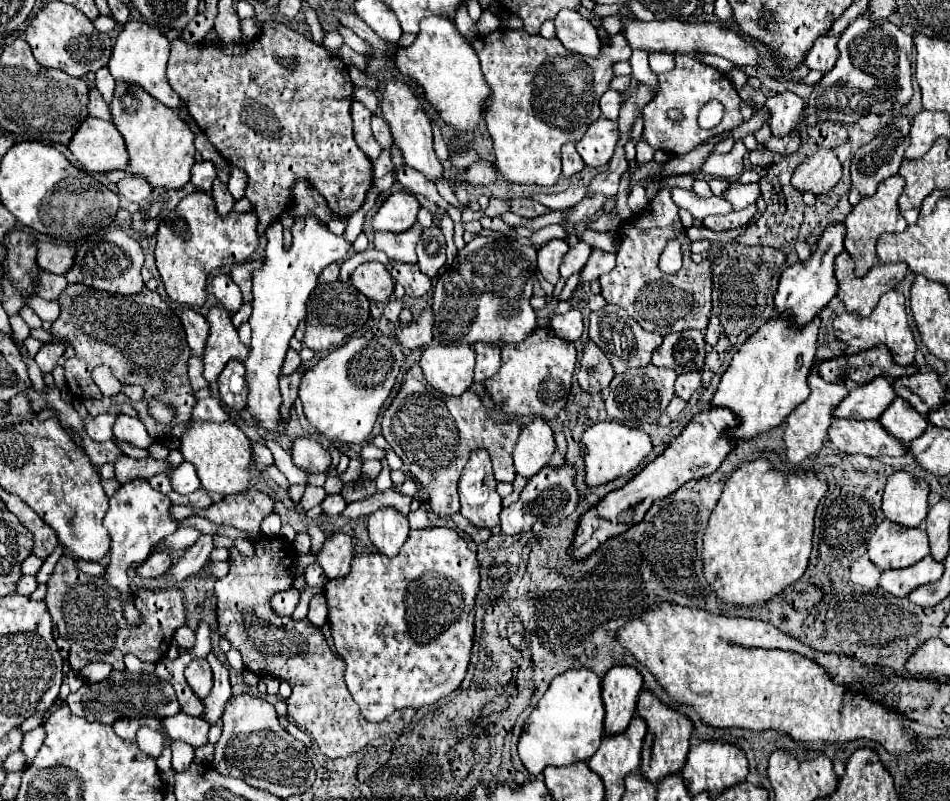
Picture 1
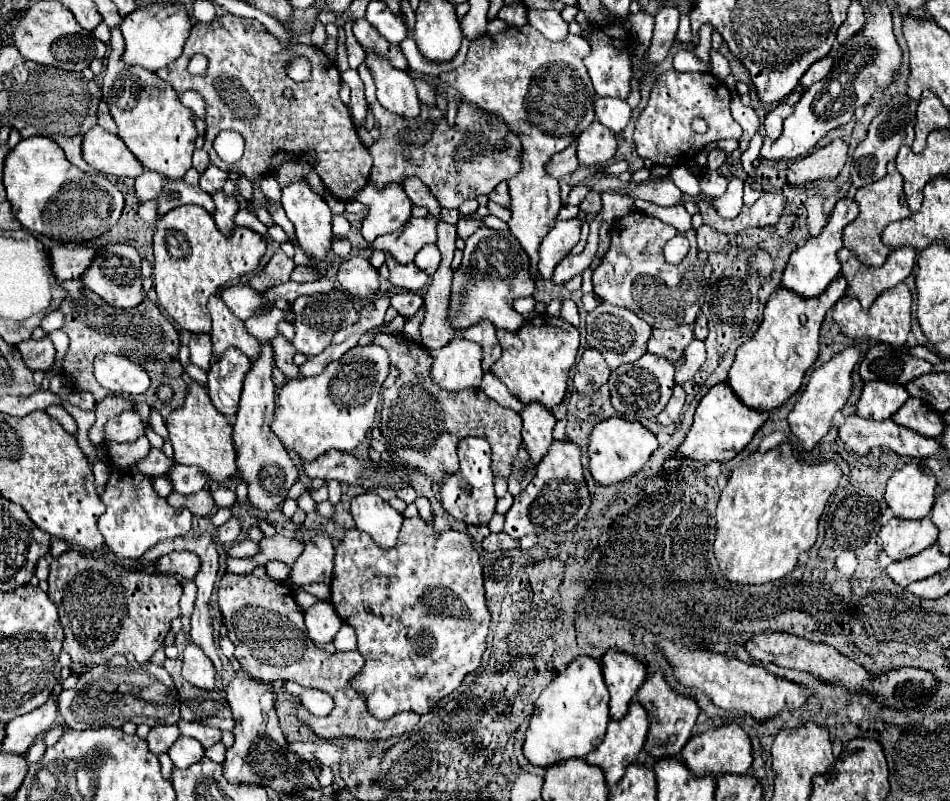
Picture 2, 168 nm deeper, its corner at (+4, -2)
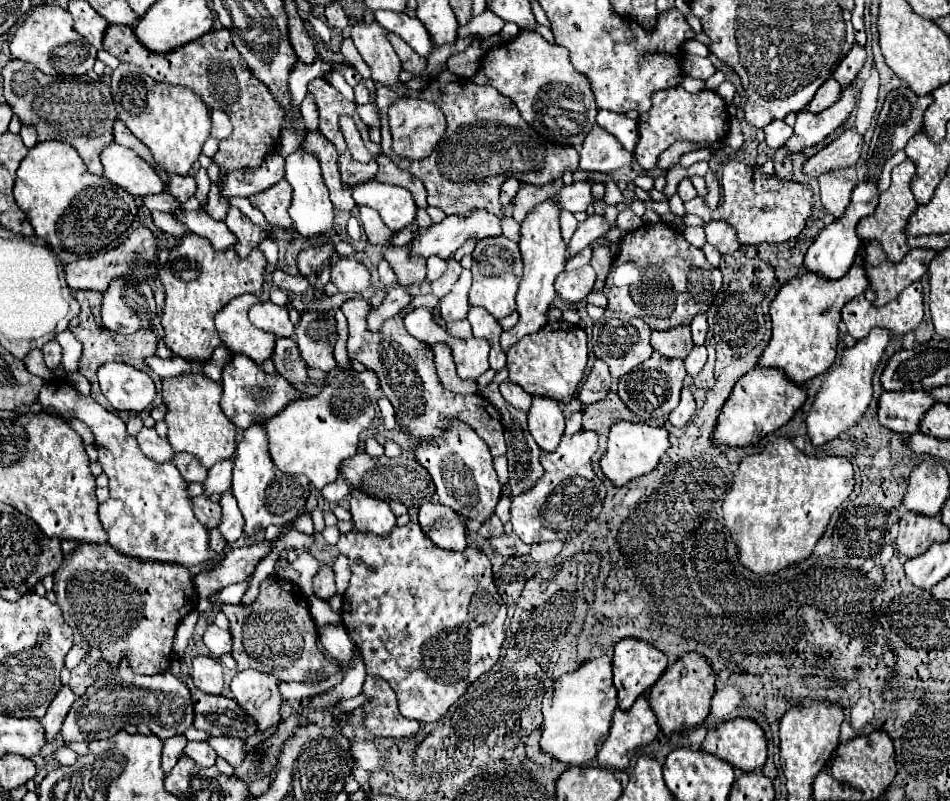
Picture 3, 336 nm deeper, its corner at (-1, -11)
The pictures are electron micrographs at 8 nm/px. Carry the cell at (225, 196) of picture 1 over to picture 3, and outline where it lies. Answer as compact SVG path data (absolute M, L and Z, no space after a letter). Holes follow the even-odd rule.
M230 208L228 210L228 216L226 216L226 226L236 234L238 242L234 246L236 254L246 258L262 240L268 238L268 232L262 230L260 226L252 224L248 216L244 216L238 208Z

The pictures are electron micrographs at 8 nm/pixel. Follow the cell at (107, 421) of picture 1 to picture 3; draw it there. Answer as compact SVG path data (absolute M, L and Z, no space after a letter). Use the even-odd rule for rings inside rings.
M142 428L140 434L136 436L136 440L138 440L140 450L142 450L148 458L152 458L152 460L168 462L168 460L172 460L174 454L176 454L176 452L170 448L168 438L160 438L154 428Z

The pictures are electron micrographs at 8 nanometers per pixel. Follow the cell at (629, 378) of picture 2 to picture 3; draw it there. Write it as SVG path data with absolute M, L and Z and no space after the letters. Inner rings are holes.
M654 352L646 362L642 362L638 368L630 370L626 376L620 378L618 396L642 422L650 426L664 426L666 430L670 430L674 426L668 422L668 416L678 406L684 376L686 376L684 360L664 358L658 352Z

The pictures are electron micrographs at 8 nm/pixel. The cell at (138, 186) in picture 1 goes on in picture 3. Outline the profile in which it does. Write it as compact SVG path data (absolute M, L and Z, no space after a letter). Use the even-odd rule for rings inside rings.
M192 174L186 176L170 176L170 184L166 186L166 190L176 196L182 202L186 202L190 196L196 194L196 178Z

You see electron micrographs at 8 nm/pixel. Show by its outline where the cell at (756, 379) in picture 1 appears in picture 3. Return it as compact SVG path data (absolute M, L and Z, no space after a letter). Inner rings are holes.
M862 248L846 276L838 280L822 280L822 276L814 276L814 272L806 270L794 276L794 280L788 280L770 304L772 338L758 366L780 368L798 384L806 384L814 376L826 372L836 358L838 324L842 320L840 312L848 300L856 298L864 290L868 290L868 280L866 270L862 268Z

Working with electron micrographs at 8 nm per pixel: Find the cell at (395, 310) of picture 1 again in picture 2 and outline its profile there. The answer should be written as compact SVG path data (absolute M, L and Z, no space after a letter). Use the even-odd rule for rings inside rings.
M399 293L391 297L391 307L395 307L403 317L415 315L415 311L423 305L423 299L417 293Z

